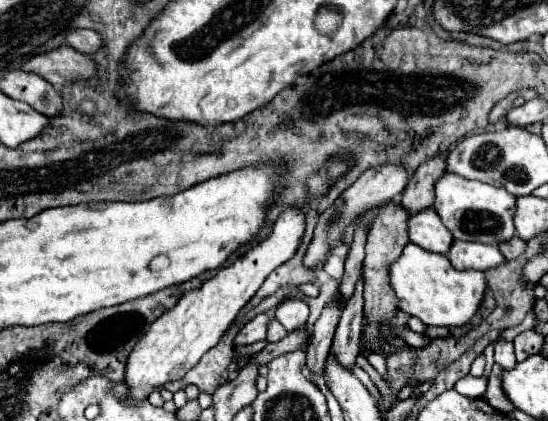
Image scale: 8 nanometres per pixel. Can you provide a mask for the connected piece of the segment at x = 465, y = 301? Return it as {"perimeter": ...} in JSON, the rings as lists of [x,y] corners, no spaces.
{"perimeter":[[[410,242],[410,244],[406,244],[402,254],[390,266],[390,288],[396,294],[398,308],[402,312],[406,312],[408,316],[420,318],[426,326],[462,326],[476,314],[476,310],[484,298],[486,278],[478,270],[456,270],[450,266],[450,262],[444,254],[428,252]]]}

